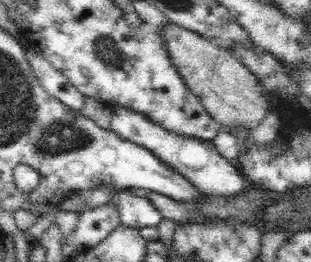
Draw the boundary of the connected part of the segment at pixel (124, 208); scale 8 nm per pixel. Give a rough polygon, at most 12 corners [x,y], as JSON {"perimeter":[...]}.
{"perimeter":[[119,190],[111,201],[121,223],[153,227],[164,218],[149,199]]}

